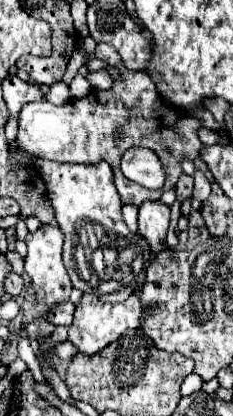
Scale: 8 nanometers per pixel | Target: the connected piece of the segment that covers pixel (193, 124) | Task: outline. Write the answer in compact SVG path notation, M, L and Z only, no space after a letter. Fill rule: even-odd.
M120 71L120 81L108 91L90 91L84 99L68 101L66 105L55 106L42 100L28 103L20 111L18 141L32 157L42 157L58 163L84 163L96 165L106 161L114 171L114 185L122 197L122 203L142 205L144 201L158 201L160 195L172 189L182 175L182 159L198 159L204 149L198 139L198 129L202 121L190 113L182 113L178 107L168 107L160 99L154 81L144 71ZM142 145L150 147L162 161L166 169L166 183L162 189L150 191L142 185L132 183L120 171L120 157L126 149Z

